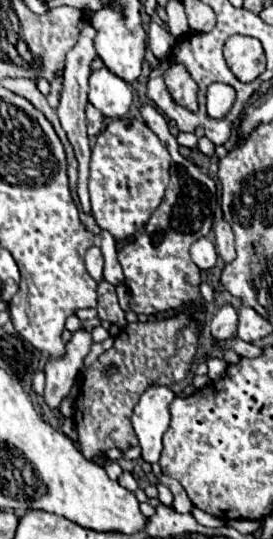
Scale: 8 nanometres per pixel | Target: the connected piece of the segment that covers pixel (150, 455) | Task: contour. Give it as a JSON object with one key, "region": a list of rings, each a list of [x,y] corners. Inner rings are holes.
{"region":[[[149,387],[133,409],[133,429],[147,463],[157,463],[161,455],[161,437],[169,427],[169,405],[175,393],[169,387]]]}

